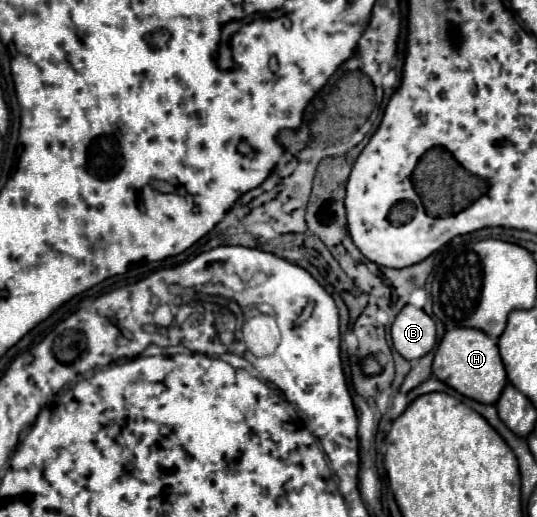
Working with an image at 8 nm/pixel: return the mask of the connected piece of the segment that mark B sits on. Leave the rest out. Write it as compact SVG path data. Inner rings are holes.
M405 306L391 326L393 346L405 360L417 360L433 350L437 342L435 322L419 308Z

